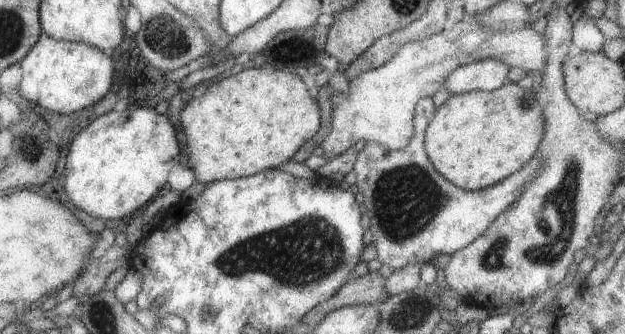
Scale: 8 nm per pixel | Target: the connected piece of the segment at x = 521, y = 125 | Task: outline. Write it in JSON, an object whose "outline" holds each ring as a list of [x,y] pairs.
{"outline":[[[507,81],[491,91],[471,90],[451,94],[437,108],[425,128],[424,149],[439,175],[465,191],[475,191],[499,183],[508,175],[519,171],[539,151],[543,129],[545,121],[533,89],[523,89],[516,83]]]}

